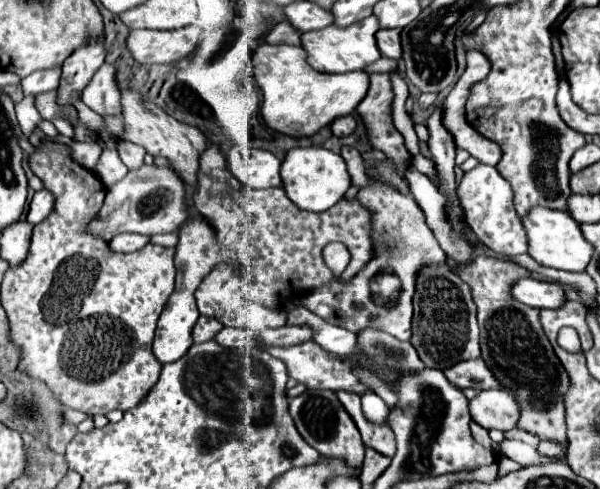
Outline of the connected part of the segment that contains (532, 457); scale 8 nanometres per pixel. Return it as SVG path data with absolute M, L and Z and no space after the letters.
M504 439L502 443L504 455L510 457L512 461L520 463L520 465L540 465L540 463L550 463L550 461L560 461L562 457L544 457L540 455L534 447L522 443L522 441L514 441L514 439Z

